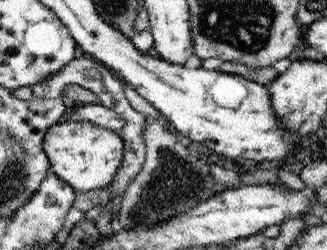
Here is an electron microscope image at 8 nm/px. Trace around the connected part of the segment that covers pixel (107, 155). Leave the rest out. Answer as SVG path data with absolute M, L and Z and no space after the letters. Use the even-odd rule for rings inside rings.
M67 121L46 131L43 150L49 159L50 171L74 190L89 192L111 183L121 166L123 145L120 133L96 126L92 121Z

